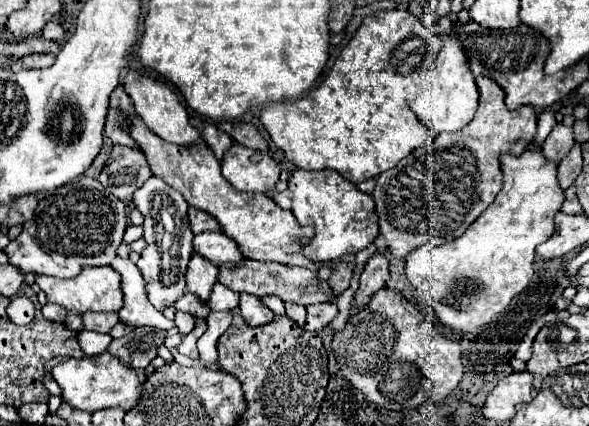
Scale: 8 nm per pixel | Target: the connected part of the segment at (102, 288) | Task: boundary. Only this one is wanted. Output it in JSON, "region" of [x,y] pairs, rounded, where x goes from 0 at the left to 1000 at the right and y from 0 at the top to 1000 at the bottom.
{"region":[[[188,624],[141,629],[141,638],[131,653],[114,653],[114,657],[66,643],[59,662],[80,690],[80,709],[90,709],[90,714],[100,714],[100,718],[114,723],[114,751],[107,761],[121,775],[131,775],[131,779],[141,775],[138,737],[154,732],[154,728],[158,732],[202,732],[202,723],[209,718],[205,657],[202,657],[202,643]]]}

